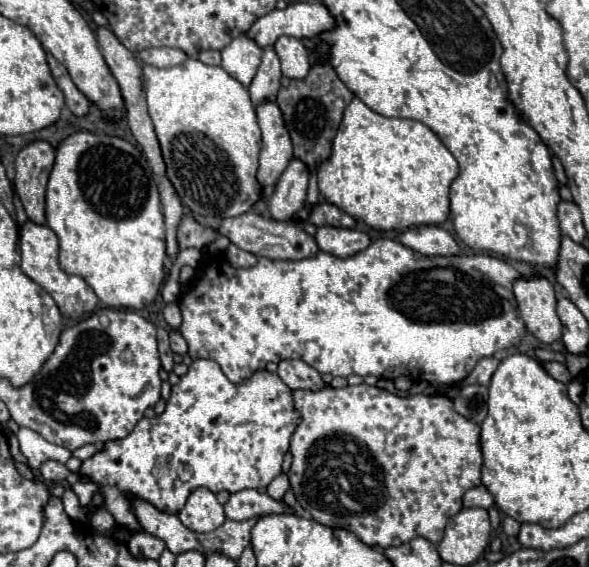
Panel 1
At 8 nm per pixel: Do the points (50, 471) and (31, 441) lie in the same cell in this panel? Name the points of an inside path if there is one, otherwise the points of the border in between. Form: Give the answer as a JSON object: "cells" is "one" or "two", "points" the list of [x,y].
{"cells":"two","points":[[36,473],[39,471],[39,468],[49,460],[56,460],[57,462],[62,462],[63,464],[66,464]]}

